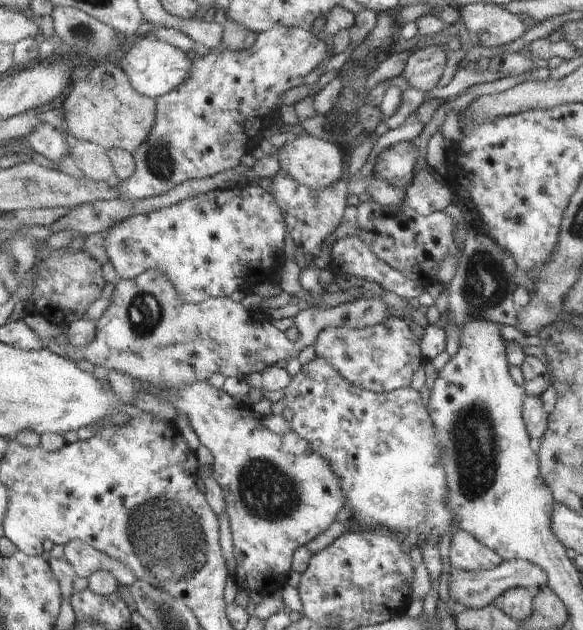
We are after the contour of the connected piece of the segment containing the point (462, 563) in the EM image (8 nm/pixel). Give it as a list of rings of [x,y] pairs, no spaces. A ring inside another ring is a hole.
[[[462,530],[451,537],[448,558],[450,567],[467,572],[491,571],[503,561],[497,553]]]

